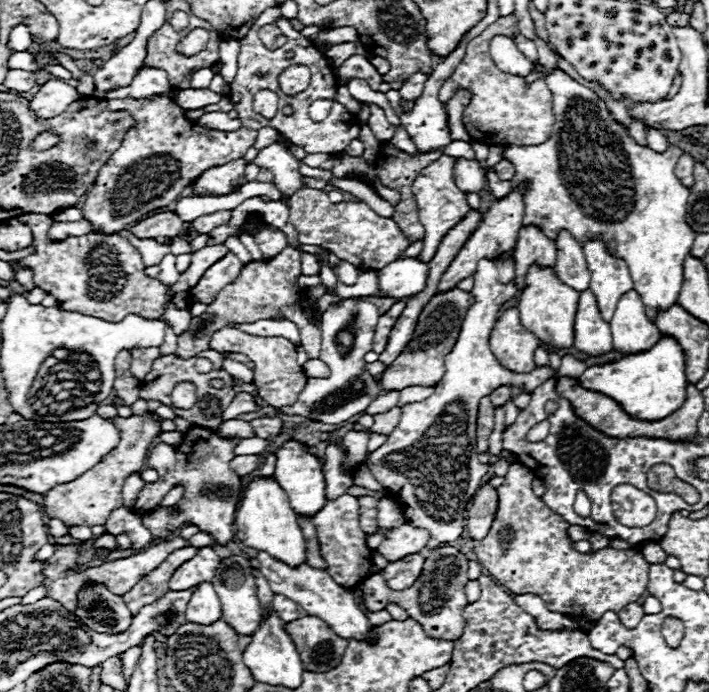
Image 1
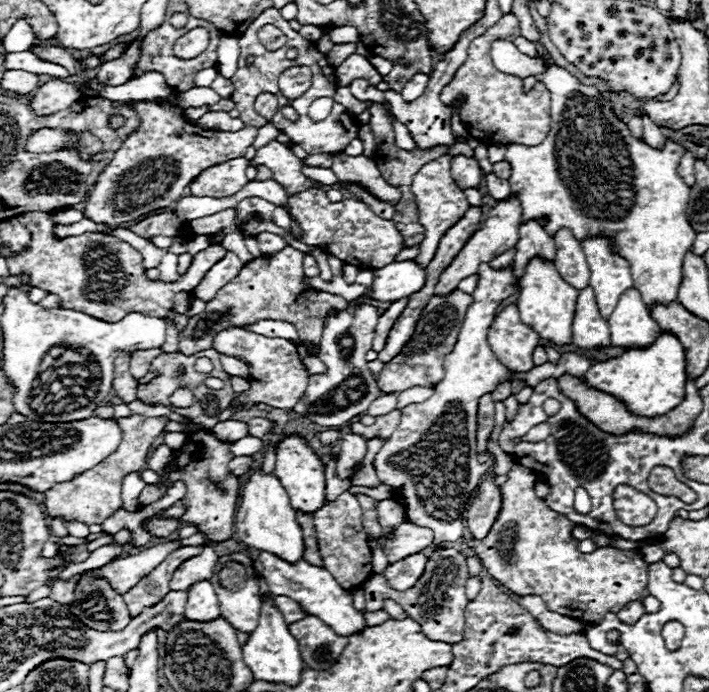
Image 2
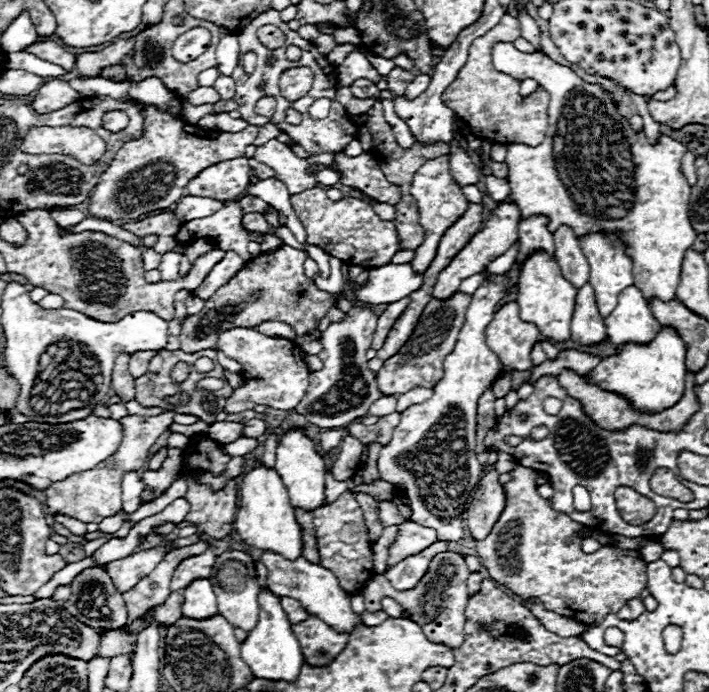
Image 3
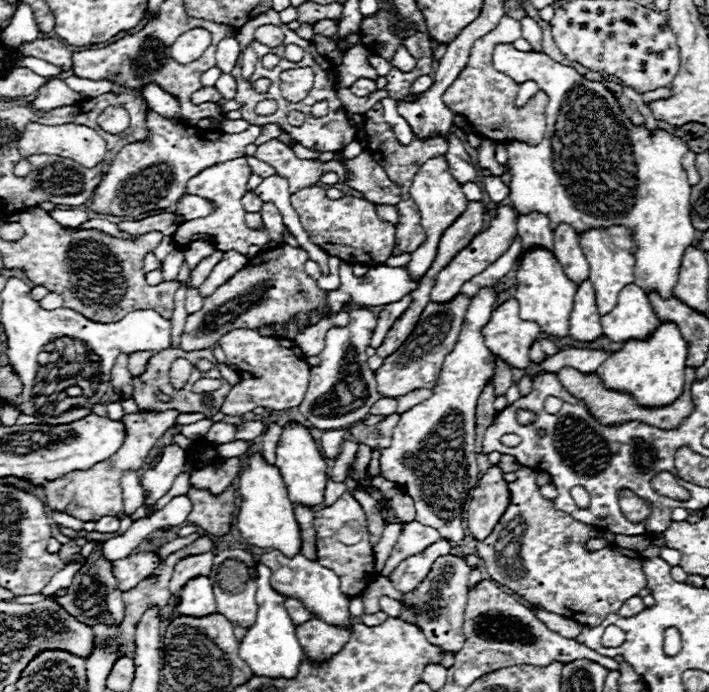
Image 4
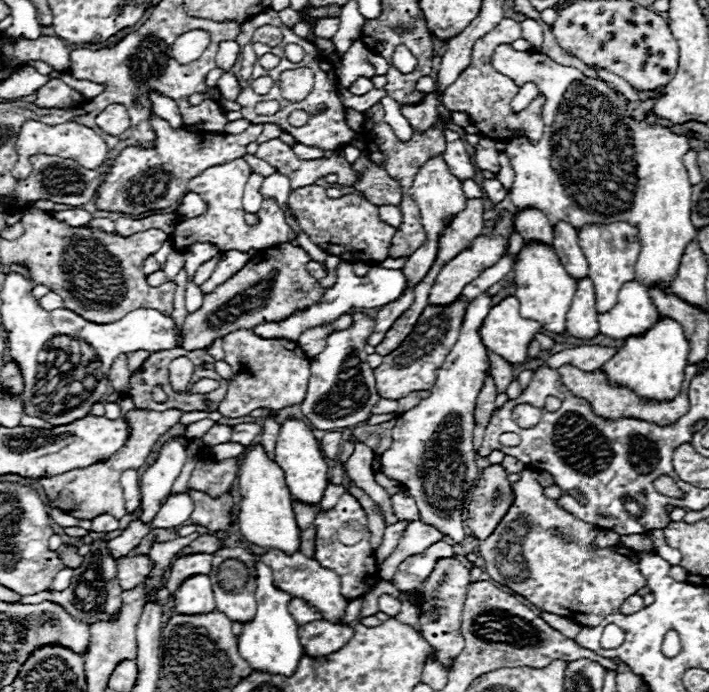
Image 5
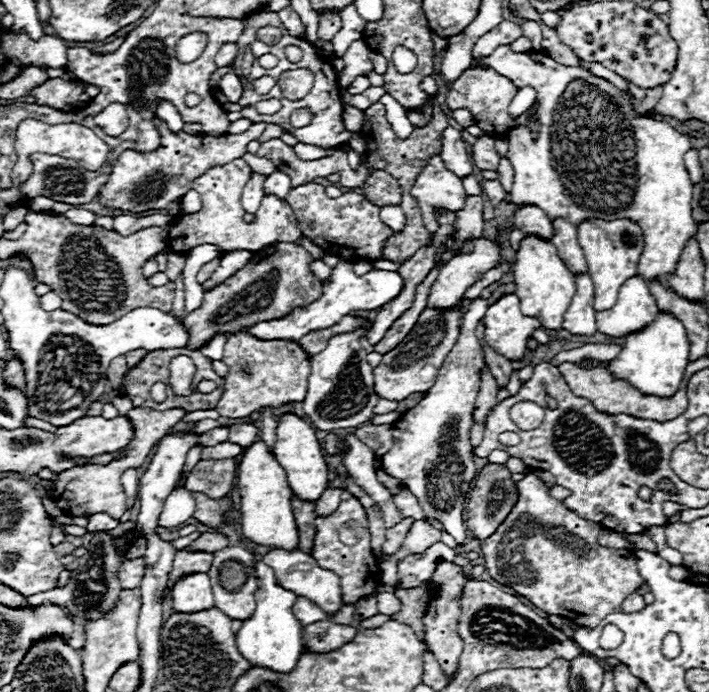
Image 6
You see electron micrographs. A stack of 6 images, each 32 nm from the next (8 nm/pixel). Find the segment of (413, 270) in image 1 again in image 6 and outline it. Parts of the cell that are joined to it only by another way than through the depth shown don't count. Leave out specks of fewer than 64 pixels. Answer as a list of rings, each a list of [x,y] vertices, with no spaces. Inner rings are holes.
[[[340,260],[340,264],[334,268],[332,276],[330,276],[330,284],[324,284],[322,288],[322,296],[304,306],[304,308],[294,308],[294,312],[290,312],[288,316],[280,318],[280,320],[268,320],[262,324],[254,324],[250,330],[254,336],[264,338],[264,340],[290,340],[290,342],[298,342],[306,332],[310,330],[320,330],[320,328],[330,328],[334,326],[342,316],[350,314],[350,312],[358,312],[358,310],[378,310],[380,306],[388,304],[390,300],[394,300],[404,288],[404,280],[400,276],[400,272],[392,272],[392,270],[376,270],[372,268],[368,274],[364,276],[356,276],[352,272],[352,264],[346,260]]]

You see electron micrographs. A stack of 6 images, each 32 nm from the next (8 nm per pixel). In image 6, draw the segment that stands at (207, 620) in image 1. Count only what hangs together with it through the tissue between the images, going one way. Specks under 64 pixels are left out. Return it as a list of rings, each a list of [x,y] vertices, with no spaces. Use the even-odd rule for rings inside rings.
[[[190,574],[178,580],[174,590],[170,592],[174,612],[202,612],[214,608],[212,584],[208,574]]]

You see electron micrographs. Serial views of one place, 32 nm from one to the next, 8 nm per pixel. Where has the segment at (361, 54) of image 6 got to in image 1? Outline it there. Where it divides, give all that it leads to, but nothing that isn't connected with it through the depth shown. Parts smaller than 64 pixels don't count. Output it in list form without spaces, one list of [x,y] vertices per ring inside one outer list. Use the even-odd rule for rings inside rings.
[[[350,56],[340,68],[338,68],[338,76],[342,82],[346,82],[348,78],[362,78],[368,82],[368,86],[372,90],[378,90],[382,76],[378,74],[378,70],[370,64],[368,58],[364,56]]]

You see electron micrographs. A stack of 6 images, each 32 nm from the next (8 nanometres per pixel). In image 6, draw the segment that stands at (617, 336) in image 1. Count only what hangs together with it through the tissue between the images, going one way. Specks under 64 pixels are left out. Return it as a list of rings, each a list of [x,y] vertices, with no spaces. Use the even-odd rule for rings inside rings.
[[[634,276],[622,284],[614,308],[596,314],[596,324],[598,332],[620,338],[640,332],[650,322],[654,322],[656,314],[658,308],[648,290],[648,284],[640,276]]]

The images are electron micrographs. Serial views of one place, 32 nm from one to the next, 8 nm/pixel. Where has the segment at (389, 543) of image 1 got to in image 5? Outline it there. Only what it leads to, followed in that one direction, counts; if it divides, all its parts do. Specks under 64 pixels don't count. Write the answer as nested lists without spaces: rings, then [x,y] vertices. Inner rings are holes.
[[[420,520],[410,522],[410,524],[406,526],[406,530],[404,530],[404,534],[402,534],[402,538],[400,538],[396,550],[394,550],[394,552],[386,558],[386,562],[382,564],[382,568],[380,568],[380,578],[392,580],[392,576],[394,576],[398,564],[400,564],[404,558],[408,558],[408,556],[412,556],[412,554],[424,552],[428,546],[432,546],[432,544],[438,542],[438,540],[442,540],[442,534],[440,534],[436,528],[432,528],[432,526],[428,526],[428,524],[422,524]]]

